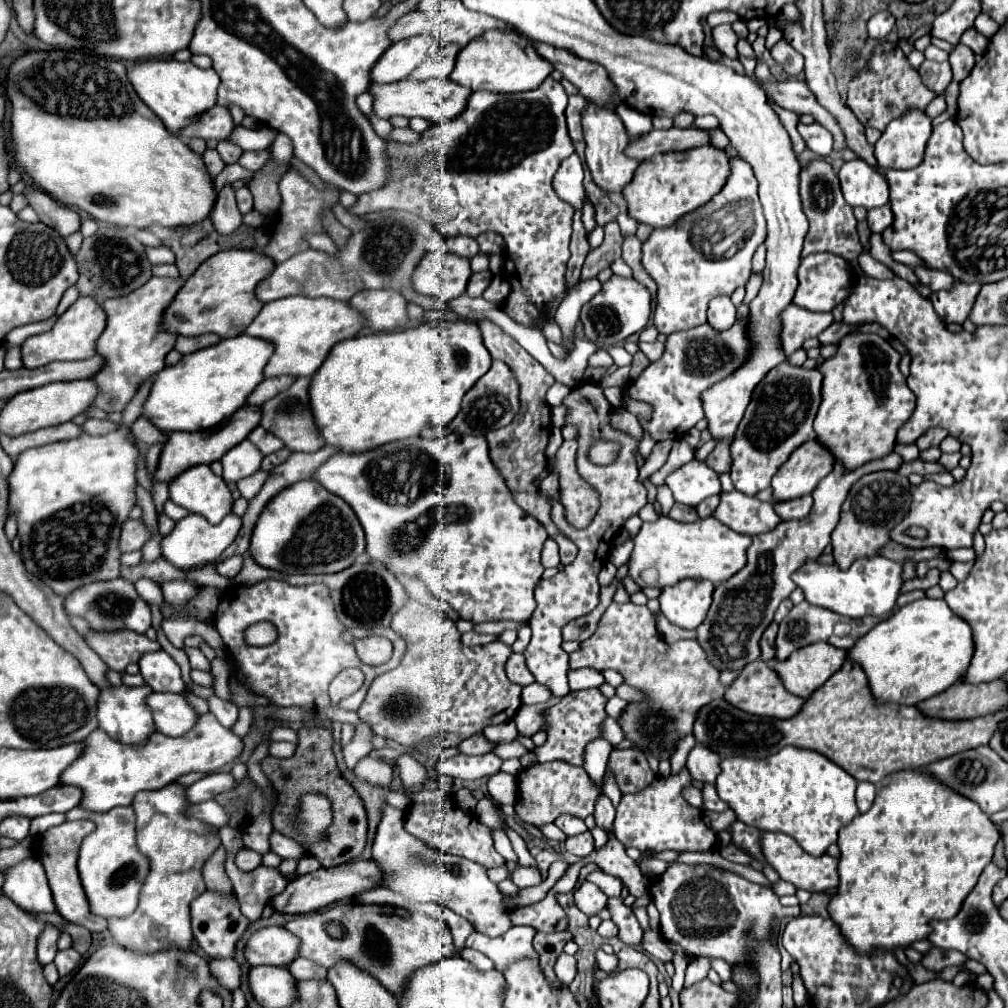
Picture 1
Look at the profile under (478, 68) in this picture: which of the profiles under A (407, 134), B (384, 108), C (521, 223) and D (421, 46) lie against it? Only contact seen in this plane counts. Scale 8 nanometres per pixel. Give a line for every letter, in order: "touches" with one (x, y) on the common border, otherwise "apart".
A: apart
B: touches (461, 85)
C: touches (510, 92)
D: apart

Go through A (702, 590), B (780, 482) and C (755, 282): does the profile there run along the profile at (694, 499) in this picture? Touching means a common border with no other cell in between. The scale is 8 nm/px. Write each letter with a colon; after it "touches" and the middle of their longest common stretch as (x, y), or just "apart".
A: apart
B: apart
C: apart

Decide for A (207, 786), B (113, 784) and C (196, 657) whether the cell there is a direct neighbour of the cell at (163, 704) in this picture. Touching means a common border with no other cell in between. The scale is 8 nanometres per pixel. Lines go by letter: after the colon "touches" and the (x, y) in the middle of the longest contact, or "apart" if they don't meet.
A: apart
B: touches (180, 735)
C: apart

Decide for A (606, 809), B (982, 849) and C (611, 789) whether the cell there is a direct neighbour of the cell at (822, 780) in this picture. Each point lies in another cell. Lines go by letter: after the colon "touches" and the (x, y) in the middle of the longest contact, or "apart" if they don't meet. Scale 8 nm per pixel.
A: apart
B: touches (843, 826)
C: apart

